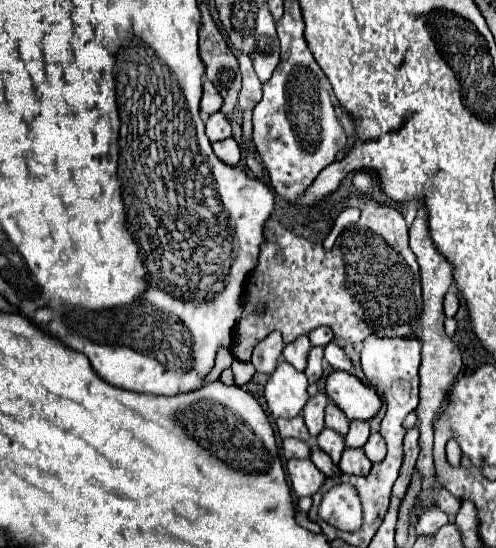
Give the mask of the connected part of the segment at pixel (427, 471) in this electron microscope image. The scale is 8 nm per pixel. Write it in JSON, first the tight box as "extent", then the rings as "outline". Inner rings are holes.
{"extent":[409,202,461,478],"outline":[[[419,202],[417,206],[417,218],[413,222],[413,226],[409,228],[409,246],[419,262],[421,268],[421,286],[423,286],[423,312],[421,312],[421,342],[423,342],[423,360],[421,360],[421,402],[417,406],[417,414],[419,414],[419,432],[421,432],[421,454],[417,460],[417,472],[425,478],[433,478],[435,474],[435,464],[433,464],[433,420],[439,412],[439,408],[443,406],[443,402],[447,400],[447,392],[449,388],[455,384],[455,378],[461,370],[461,352],[457,348],[457,344],[445,334],[443,322],[445,322],[445,314],[443,314],[443,298],[453,282],[453,268],[447,264],[447,260],[443,260],[443,256],[439,256],[439,252],[435,252],[429,228],[427,228],[427,208],[423,202]]]}

